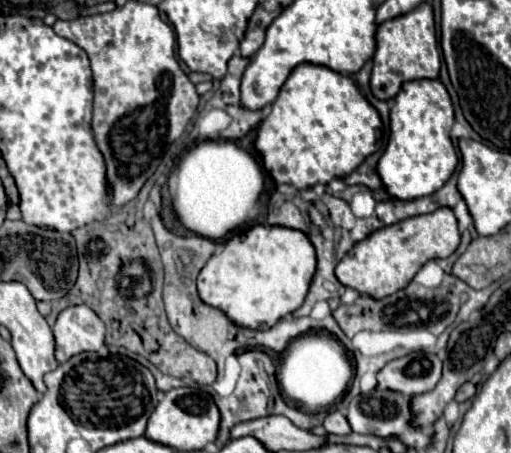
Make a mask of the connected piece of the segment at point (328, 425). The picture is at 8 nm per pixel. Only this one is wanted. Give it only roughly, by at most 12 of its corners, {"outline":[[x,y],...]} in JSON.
{"outline":[[341,412],[327,414],[323,428],[347,436],[351,426]]}

